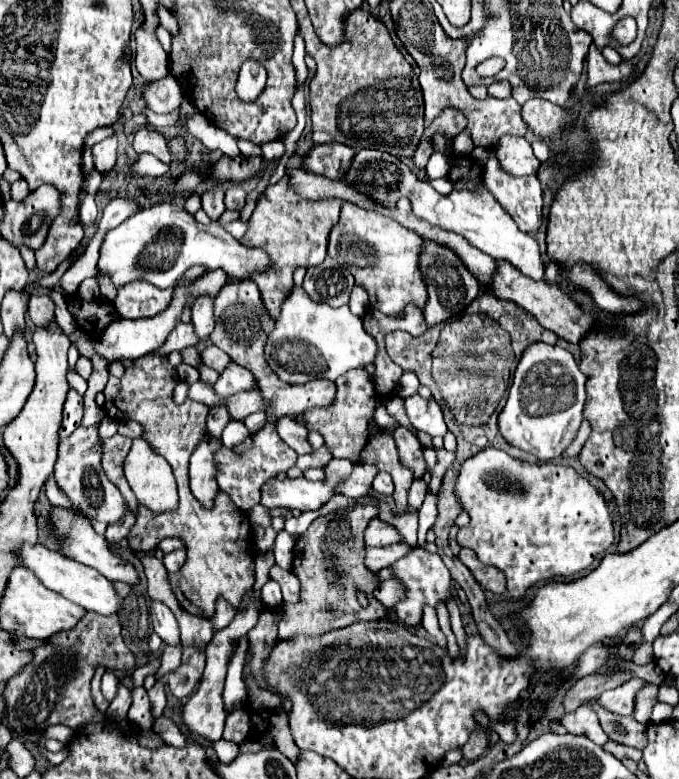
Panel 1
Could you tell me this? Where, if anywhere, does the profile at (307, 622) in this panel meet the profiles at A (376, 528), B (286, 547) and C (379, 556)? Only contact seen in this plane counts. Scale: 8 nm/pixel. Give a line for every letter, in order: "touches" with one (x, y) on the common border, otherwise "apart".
A: touches (365, 529)
B: touches (293, 555)
C: touches (364, 564)

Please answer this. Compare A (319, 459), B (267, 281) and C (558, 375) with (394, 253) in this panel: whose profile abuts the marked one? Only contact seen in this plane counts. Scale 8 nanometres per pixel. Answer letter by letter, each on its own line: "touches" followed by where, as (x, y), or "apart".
A: apart
B: touches (332, 228)
C: apart

